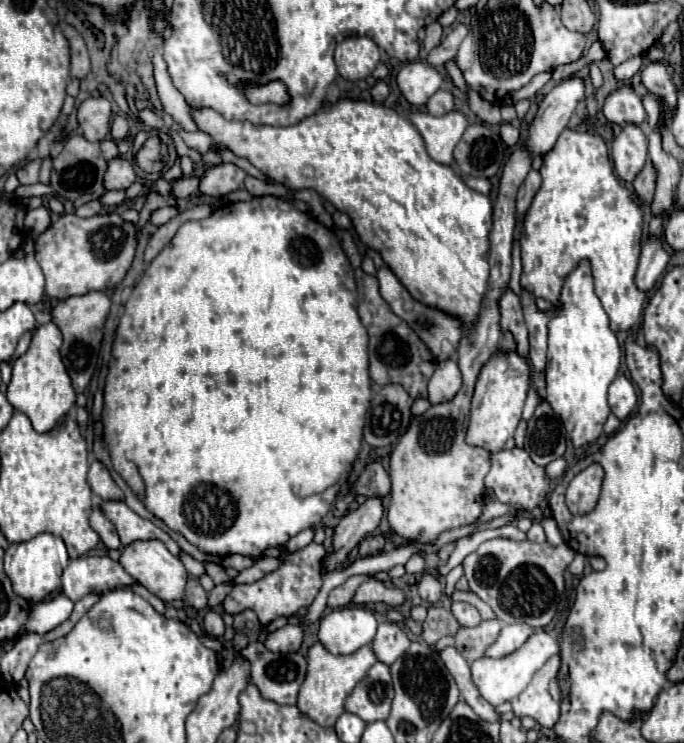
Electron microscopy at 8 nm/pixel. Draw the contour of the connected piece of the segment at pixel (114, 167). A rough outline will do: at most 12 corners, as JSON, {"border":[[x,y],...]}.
{"border":[[125,158],[107,162],[105,190],[127,190],[137,180]]}

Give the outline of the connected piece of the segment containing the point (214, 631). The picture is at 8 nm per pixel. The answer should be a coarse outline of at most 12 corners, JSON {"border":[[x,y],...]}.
{"border":[[209,610],[203,630],[211,638],[221,638],[225,632],[223,618]]}

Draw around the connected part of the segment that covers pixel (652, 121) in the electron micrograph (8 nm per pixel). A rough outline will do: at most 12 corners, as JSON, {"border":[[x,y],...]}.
{"border":[[648,93],[642,97],[647,122],[658,127],[659,106],[655,97]]}

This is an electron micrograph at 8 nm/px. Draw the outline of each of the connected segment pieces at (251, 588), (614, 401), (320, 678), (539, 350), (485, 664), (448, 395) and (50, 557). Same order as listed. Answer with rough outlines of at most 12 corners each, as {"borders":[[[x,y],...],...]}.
{"borders":[[[323,544],[281,566],[223,600],[229,614],[293,616],[321,588]],[[617,376],[609,386],[609,406],[625,420],[637,404],[633,384]],[[319,642],[307,654],[297,708],[333,726],[347,694],[377,662],[371,646],[349,656]],[[521,294],[531,342],[533,384],[545,388],[549,316]],[[545,630],[505,658],[471,664],[481,696],[513,700],[559,652]],[[455,360],[437,364],[429,380],[429,402],[451,400],[461,388]],[[53,534],[11,544],[5,574],[15,594],[41,602],[69,562]]]}

